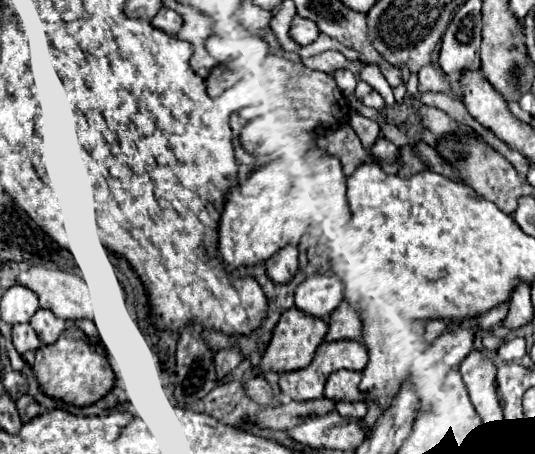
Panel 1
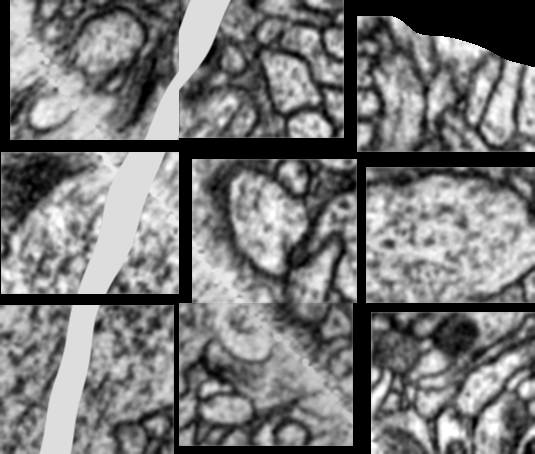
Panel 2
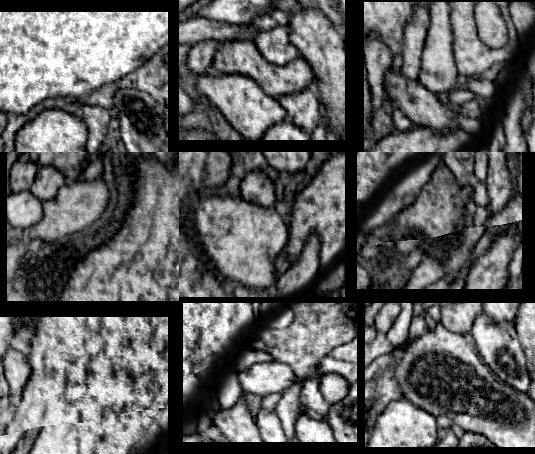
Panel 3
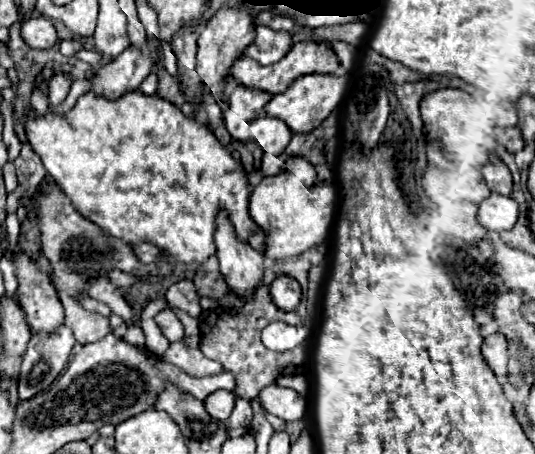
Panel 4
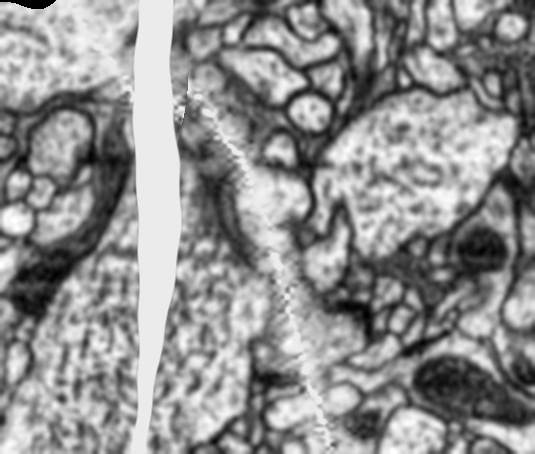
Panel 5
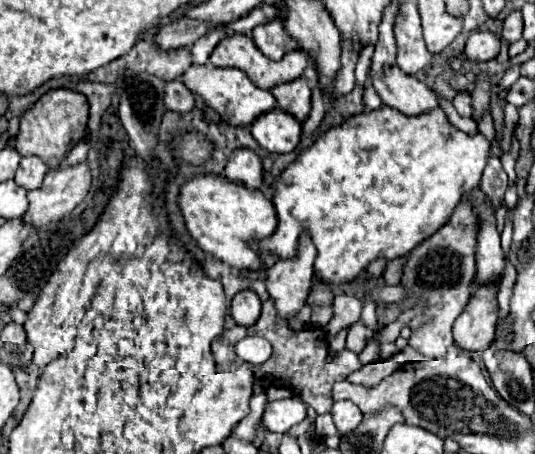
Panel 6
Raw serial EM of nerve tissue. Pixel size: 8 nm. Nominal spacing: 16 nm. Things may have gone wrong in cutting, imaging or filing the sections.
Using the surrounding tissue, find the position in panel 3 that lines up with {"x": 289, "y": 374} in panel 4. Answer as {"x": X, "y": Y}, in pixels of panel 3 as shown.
{"x": 259, "y": 349}

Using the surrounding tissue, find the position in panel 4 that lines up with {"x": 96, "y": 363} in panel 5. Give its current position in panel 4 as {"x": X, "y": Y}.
{"x": 404, "y": 362}

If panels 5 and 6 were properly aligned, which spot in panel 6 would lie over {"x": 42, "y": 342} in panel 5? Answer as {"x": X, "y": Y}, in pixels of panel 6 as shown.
{"x": 37, "y": 323}

